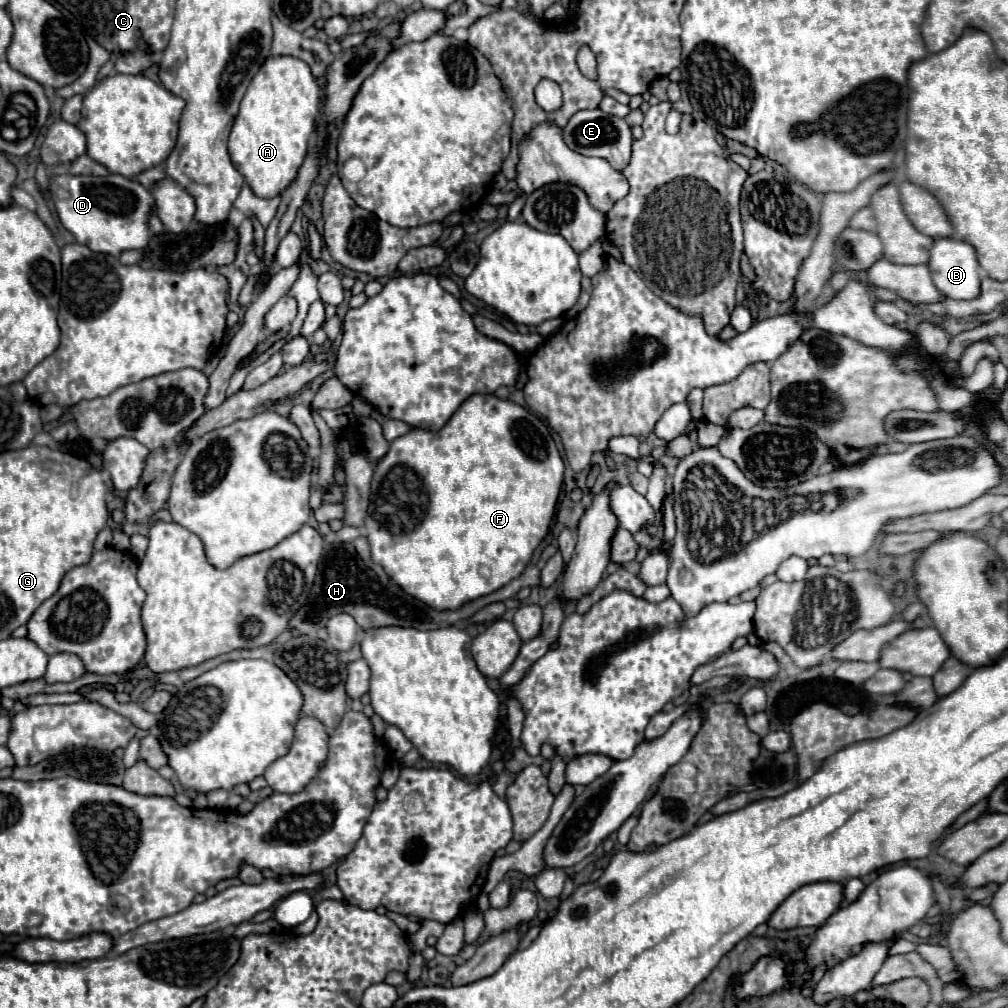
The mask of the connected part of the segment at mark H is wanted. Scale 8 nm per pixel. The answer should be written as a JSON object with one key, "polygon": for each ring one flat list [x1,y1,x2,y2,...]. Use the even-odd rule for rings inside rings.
{"polygon":[[334,542,334,544,326,544,324,546,324,554,320,558,318,564,318,574,312,586,312,594,308,598,308,602,304,604,302,612,296,612,294,618,290,620,290,628,296,628,298,634,316,634,318,628,324,628,328,618,340,612,348,612,356,618,356,622,362,628,376,628,376,626,410,626,410,628,418,628,418,630,430,630,430,628,446,628,452,624,460,624,462,620,472,618,480,608,484,608,486,604,492,602,500,602,500,600,508,600,512,598,520,588,526,586,538,586,540,584,540,568,536,566,528,566,516,580,512,580,510,584,506,584,504,588,482,596,478,600,472,600,468,604,464,604,458,610,432,610,430,606,426,606,424,602,408,596,406,592,402,592,402,588,396,586,396,590,386,590,378,576,362,562,362,558,356,554,352,544,342,544,342,542]]}

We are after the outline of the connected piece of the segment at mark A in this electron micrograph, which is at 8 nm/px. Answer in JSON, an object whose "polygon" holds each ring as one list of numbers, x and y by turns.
{"polygon":[[268,56,242,98,228,140,232,164,246,178,256,196,278,196,296,178,298,168,306,158,308,138,314,132,318,112,320,86,308,70,308,64,300,62,300,58]]}

